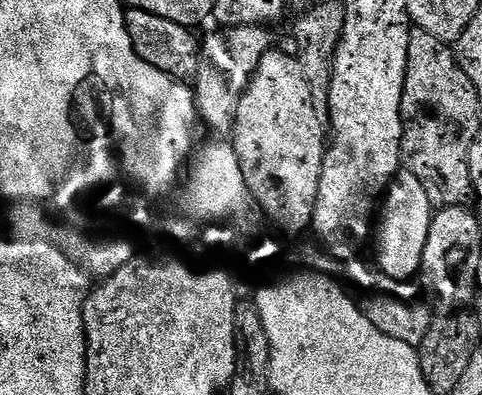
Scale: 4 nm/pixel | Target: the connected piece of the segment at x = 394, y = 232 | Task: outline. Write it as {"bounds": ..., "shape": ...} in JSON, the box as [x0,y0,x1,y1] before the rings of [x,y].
{"bounds":[377,170,432,281],"shape":[[[400,170],[385,192],[385,198],[381,203],[381,214],[377,219],[378,270],[385,272],[389,277],[404,281],[414,280],[420,274],[432,214],[429,193],[425,193],[421,181],[417,181],[417,177],[413,177],[411,171]]]}

